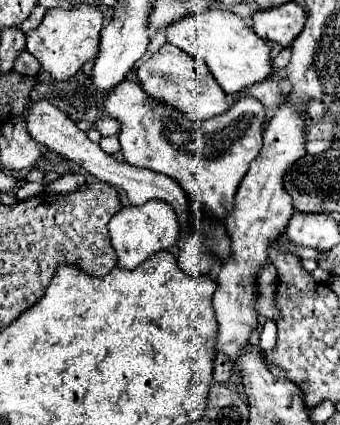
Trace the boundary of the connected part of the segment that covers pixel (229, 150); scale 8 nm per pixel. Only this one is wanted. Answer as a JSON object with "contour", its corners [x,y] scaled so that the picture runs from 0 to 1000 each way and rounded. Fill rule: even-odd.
{"contour":[[[365,188],[335,212],[300,226],[312,264],[353,282],[353,339],[365,381],[400,395],[453,400],[518,424],[559,466],[565,499],[576,504],[524,565],[524,626],[559,649],[612,649],[641,612],[588,555],[600,522],[653,522],[688,489],[688,461],[729,405],[735,381],[771,348],[776,249],[747,231],[700,235],[665,268],[629,273],[600,287],[559,287],[529,264],[453,240],[406,193]]]}

